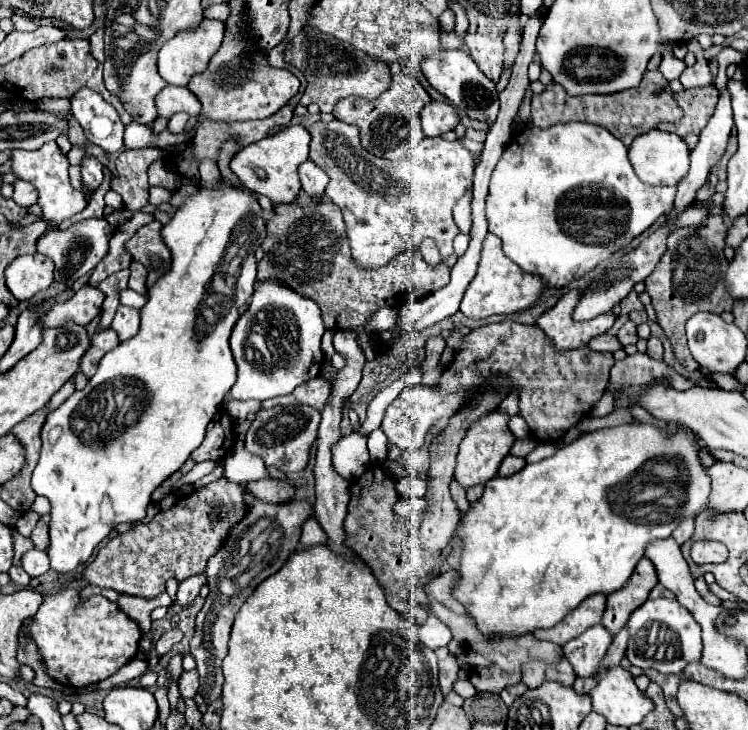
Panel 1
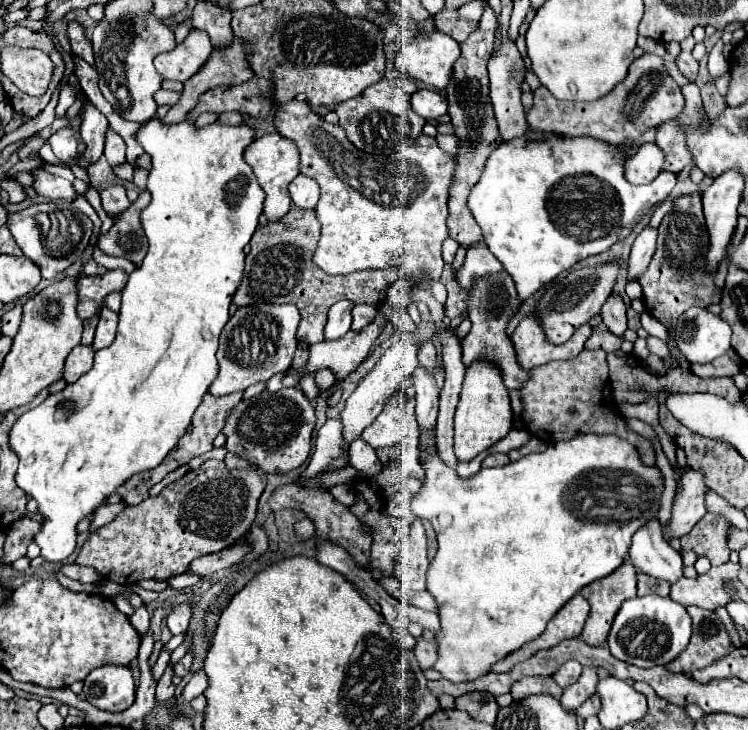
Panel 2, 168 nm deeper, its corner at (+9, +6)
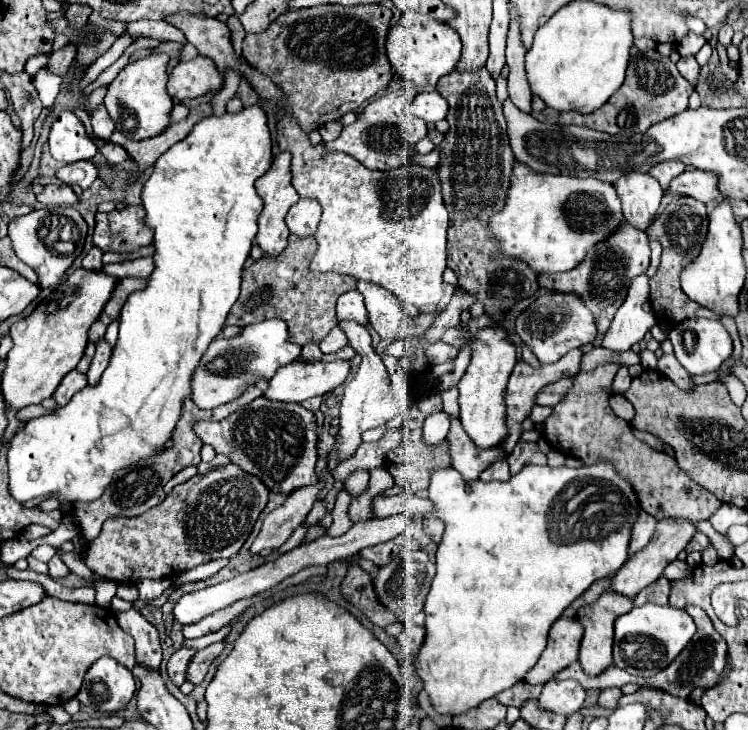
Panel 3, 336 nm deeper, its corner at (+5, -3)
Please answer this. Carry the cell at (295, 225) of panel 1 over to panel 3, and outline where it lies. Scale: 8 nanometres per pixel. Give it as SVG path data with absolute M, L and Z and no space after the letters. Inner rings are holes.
M290 235L288 247L276 257L262 257L244 269L242 275L242 291L238 301L228 313L226 325L246 327L250 323L258 323L264 319L280 317L290 327L290 341L304 347L314 341L320 343L334 327L336 327L336 301L340 295L348 293L348 289L356 289L358 279L348 275L338 275L336 279L330 275L320 275L310 271L312 255L316 253L316 239L312 237L296 237Z

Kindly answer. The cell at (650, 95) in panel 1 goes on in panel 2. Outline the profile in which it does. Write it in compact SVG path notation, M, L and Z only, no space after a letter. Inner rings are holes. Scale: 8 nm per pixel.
M642 54L630 64L628 76L616 84L612 92L590 104L560 102L544 86L534 92L534 106L526 114L532 128L552 130L566 136L594 136L608 144L622 144L626 138L636 138L640 132L672 120L680 108L684 108L684 96L680 86L668 74L664 60L656 54Z

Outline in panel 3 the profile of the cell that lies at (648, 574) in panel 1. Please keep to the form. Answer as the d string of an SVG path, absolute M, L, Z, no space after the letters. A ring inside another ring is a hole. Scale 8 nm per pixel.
M606 591L600 595L598 601L594 601L592 605L584 607L582 613L578 611L578 619L580 623L584 625L584 639L582 639L582 645L580 645L580 665L582 669L588 673L588 675L600 675L602 669L610 667L612 665L612 641L614 641L614 621L616 617L628 613L630 609L634 607L634 599L630 597L624 597L616 591Z

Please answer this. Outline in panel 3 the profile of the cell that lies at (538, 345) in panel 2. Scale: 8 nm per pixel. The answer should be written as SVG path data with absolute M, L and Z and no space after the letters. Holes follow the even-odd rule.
M572 349L572 351L566 353L560 361L556 361L556 363L552 363L552 365L544 365L544 363L542 363L540 367L532 367L532 365L528 365L524 359L518 359L518 363L516 363L512 375L510 375L508 389L506 389L506 413L508 413L508 429L510 429L510 435L508 435L508 437L504 439L504 443L502 443L502 449L504 449L506 453L512 453L514 445L516 445L518 439L520 439L520 433L522 433L520 425L522 425L522 421L528 417L530 409L534 407L534 397L536 397L536 393L538 393L544 385L548 385L548 383L554 383L554 381L558 381L558 379L562 379L562 377L572 377L572 375L576 375L576 373L580 371L580 361L582 361L582 351L580 351L580 349Z

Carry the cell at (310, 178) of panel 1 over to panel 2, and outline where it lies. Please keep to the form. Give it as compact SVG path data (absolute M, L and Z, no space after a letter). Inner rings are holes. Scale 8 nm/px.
M296 176L296 180L292 180L292 184L290 184L290 196L292 196L294 206L312 210L312 208L316 208L316 202L320 198L320 188L318 188L316 180L306 178L306 176Z

